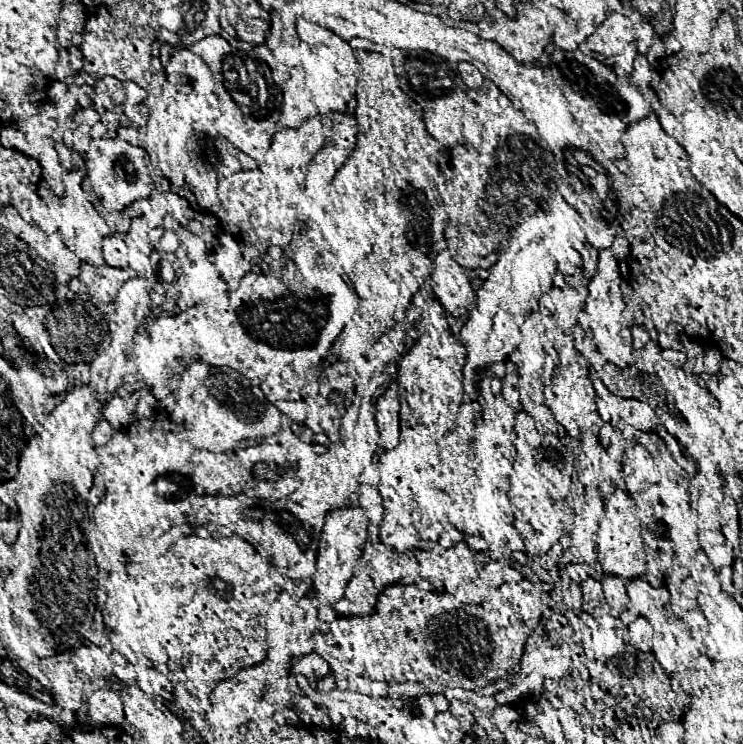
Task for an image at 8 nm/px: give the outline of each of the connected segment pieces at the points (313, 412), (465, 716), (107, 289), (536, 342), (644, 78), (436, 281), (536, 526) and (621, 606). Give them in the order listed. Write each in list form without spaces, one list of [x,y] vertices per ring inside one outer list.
[[[305,395],[305,397],[303,397],[303,401],[309,405],[309,413],[307,413],[307,417],[305,417],[305,425],[311,427],[313,433],[321,433],[321,431],[323,431],[323,427],[321,427],[321,407],[317,405],[317,399],[315,399],[315,397],[317,397],[317,395],[313,395],[313,397]]]
[[[457,699],[451,701],[449,711],[451,711],[459,721],[463,721],[465,725],[473,725],[473,715],[471,715],[471,711],[469,711],[465,705],[461,705]]]
[[[81,263],[77,277],[93,297],[101,301],[113,301],[117,289],[135,275],[137,271],[129,267],[109,267],[109,265],[95,267],[89,263]]]
[[[539,311],[531,313],[525,323],[521,325],[523,341],[519,345],[523,367],[529,371],[541,371],[543,365],[543,343],[545,343],[545,329],[543,329],[543,315]]]
[[[637,55],[635,63],[633,63],[633,71],[631,71],[631,81],[641,85],[641,83],[649,83],[649,79],[651,79],[649,63],[647,63],[645,55]]]
[[[441,251],[435,257],[433,269],[431,269],[431,295],[441,303],[441,307],[453,315],[461,317],[471,307],[471,285],[467,281],[465,271],[447,255],[447,251]]]
[[[519,409],[515,413],[515,433],[517,433],[517,439],[515,439],[515,451],[517,451],[517,457],[513,461],[513,471],[509,475],[509,501],[511,505],[517,509],[515,511],[515,521],[513,521],[513,527],[519,531],[519,535],[523,537],[525,541],[525,549],[527,553],[537,559],[537,557],[545,557],[547,551],[559,541],[561,533],[563,533],[563,511],[561,507],[549,499],[547,495],[547,481],[541,477],[541,473],[537,471],[535,467],[535,461],[533,461],[533,449],[539,445],[539,439],[541,439],[541,433],[539,433],[539,425],[537,425],[537,419],[533,415],[527,415],[523,409]]]
[[[605,577],[601,581],[605,603],[611,609],[613,617],[621,617],[627,611],[627,597],[625,597],[625,579],[623,577]]]

